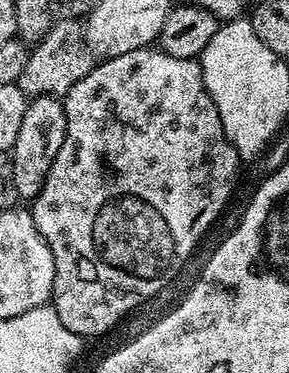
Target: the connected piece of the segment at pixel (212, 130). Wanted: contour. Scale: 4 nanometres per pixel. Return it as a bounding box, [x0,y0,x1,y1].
[32,47,240,339]

